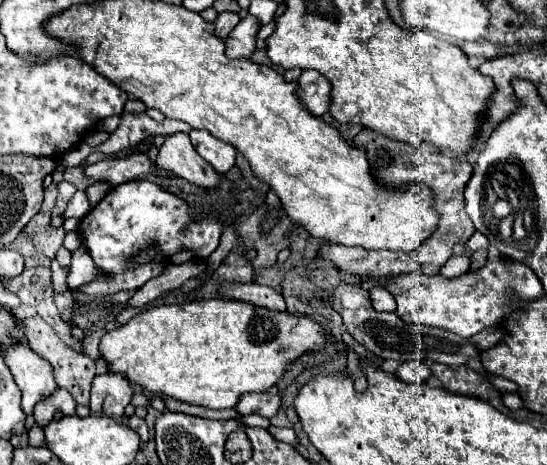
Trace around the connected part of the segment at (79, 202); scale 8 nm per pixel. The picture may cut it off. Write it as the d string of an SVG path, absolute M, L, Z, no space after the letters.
M79 190L79 192L75 192L75 196L69 200L69 206L67 206L67 210L65 210L65 218L83 218L89 210L91 210L91 204L89 204L87 192L85 192L85 190Z

